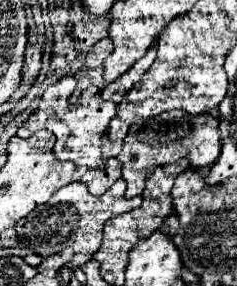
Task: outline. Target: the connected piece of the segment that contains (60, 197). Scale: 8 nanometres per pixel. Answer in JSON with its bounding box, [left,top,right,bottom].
[16,183,142,267]

